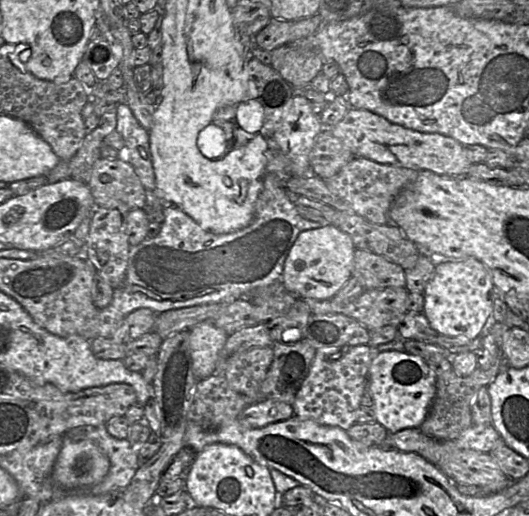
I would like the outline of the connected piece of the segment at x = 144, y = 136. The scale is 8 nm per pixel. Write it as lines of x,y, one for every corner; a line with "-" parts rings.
126,103
118,104
116,109
115,131
122,136
125,144
125,147
119,150
118,158
131,164
145,192
155,193
156,181
149,131
138,123

